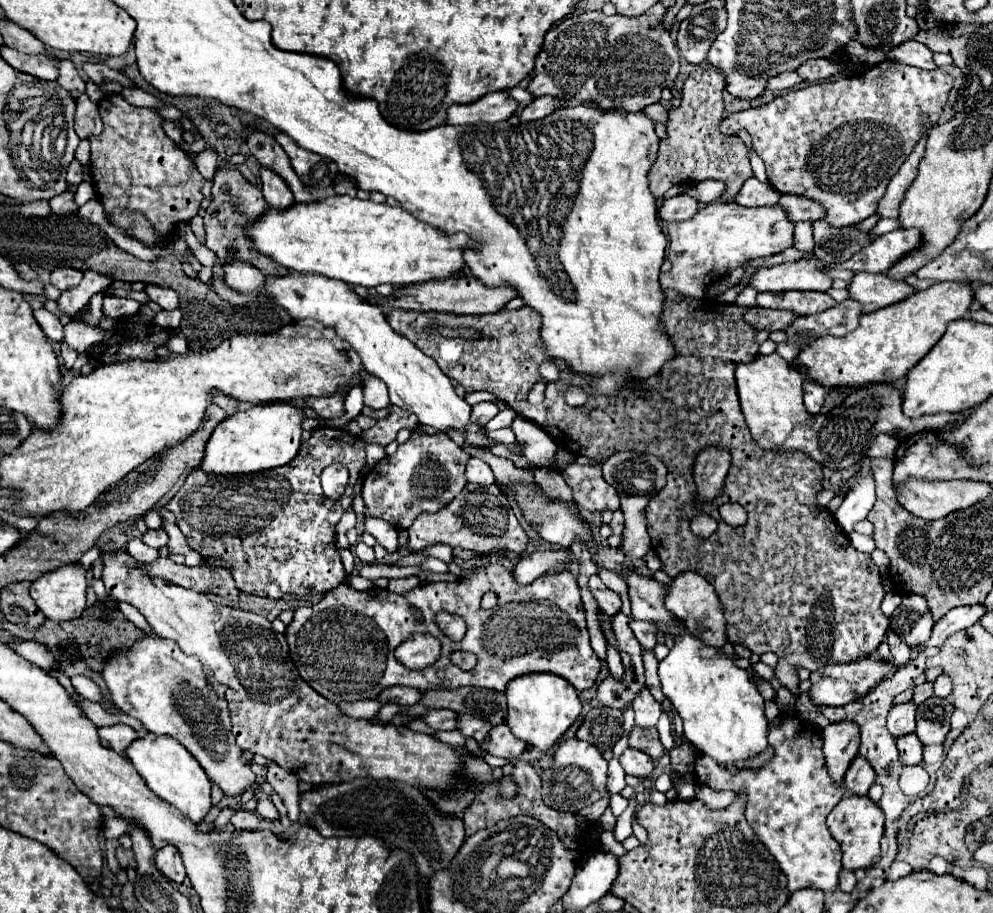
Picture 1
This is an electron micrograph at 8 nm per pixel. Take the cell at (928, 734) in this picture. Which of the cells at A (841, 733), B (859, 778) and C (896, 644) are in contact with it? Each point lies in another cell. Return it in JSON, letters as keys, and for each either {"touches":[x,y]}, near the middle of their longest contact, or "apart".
{"A":"apart","B":"apart","C":"apart"}

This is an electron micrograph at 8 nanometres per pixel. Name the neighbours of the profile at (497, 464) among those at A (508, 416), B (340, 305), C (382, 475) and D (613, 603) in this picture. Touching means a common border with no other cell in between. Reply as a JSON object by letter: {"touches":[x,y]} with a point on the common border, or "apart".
{"A":"apart","B":{"touches":[477,447]},"C":{"touches":[466,452]},"D":"apart"}

